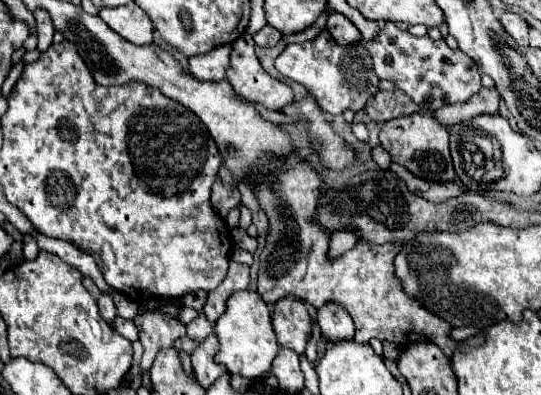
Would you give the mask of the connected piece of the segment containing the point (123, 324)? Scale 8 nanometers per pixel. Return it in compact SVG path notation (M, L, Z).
M116 317L116 319L112 321L112 325L114 325L114 329L116 329L122 337L126 337L128 341L138 341L138 329L136 329L136 325L134 325L132 321L122 319L122 317Z

